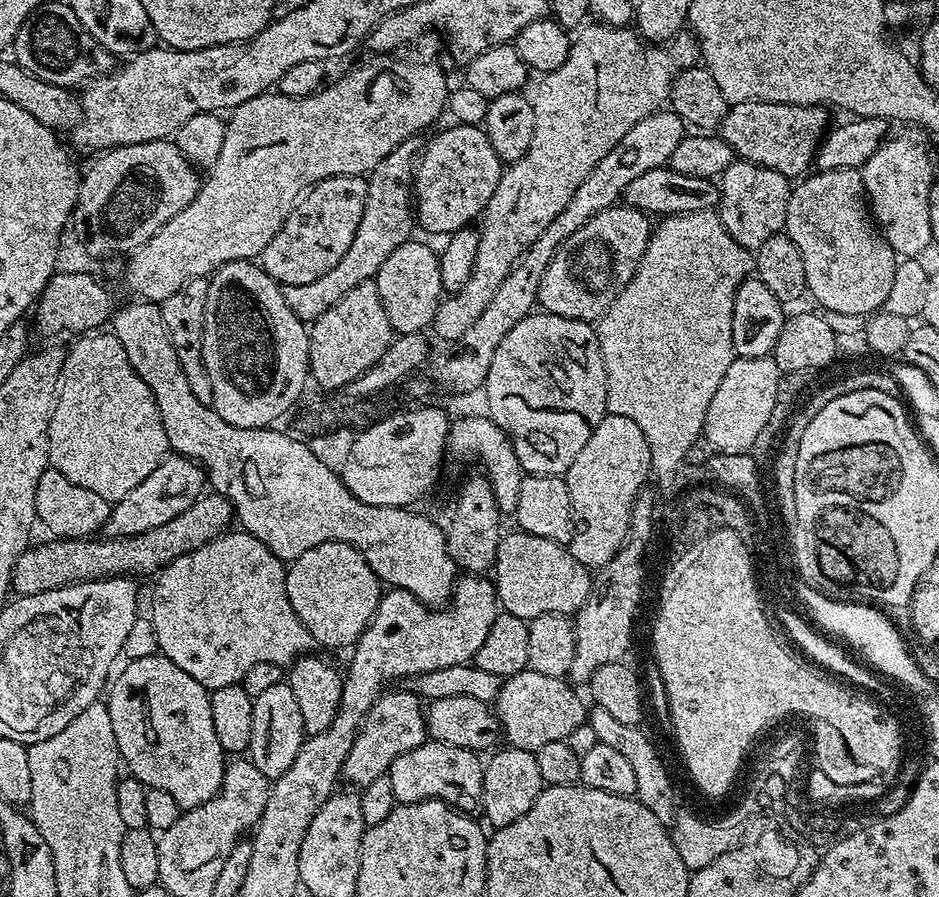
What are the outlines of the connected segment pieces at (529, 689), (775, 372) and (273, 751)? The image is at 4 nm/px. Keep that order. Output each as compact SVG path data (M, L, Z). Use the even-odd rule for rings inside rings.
M530 667L522 669L518 674L507 677L503 681L500 693L496 695L494 701L494 711L496 717L500 719L500 730L503 739L513 748L521 748L527 752L535 753L539 748L550 742L567 740L570 734L574 734L574 730L578 730L578 726L586 723L586 707L584 708L579 694L571 686L573 687L567 679L551 676L550 674L538 674L538 670Z
M736 356L718 385L714 398L710 398L710 410L706 410L703 439L713 444L716 452L734 454L748 452L751 444L764 432L764 427L778 412L776 395L781 372L771 356L742 358Z
M282 683L258 694L252 701L254 706L254 730L250 738L247 755L254 766L262 770L262 774L270 782L275 782L290 770L294 758L298 758L298 750L302 750L306 733L302 722L302 713L298 710L298 701L294 699L294 690L288 683Z

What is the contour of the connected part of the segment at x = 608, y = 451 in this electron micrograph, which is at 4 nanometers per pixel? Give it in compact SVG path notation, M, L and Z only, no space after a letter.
M605 414L602 422L590 434L590 442L582 446L582 454L574 458L574 462L568 467L563 478L570 490L570 502L572 503L572 543L570 551L578 562L582 562L589 570L598 570L618 550L628 538L628 527L632 525L632 506L636 503L636 495L645 491L644 484L650 480L652 472L652 459L650 458L650 446L646 442L646 434L638 430L638 426L630 418Z

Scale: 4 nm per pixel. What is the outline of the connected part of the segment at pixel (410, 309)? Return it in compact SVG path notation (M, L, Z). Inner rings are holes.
M419 238L398 246L398 250L394 250L394 254L382 262L382 270L378 270L374 283L382 298L386 318L390 318L393 333L424 332L431 325L445 295L439 262L439 255L435 251L432 253L431 246L423 244Z

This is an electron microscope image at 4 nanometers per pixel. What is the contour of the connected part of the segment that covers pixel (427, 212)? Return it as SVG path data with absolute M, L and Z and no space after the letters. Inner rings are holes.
M453 123L451 127L442 129L429 144L423 145L416 165L414 216L419 227L421 224L428 232L451 234L460 228L469 227L483 213L494 190L498 190L498 182L501 181L501 174L504 171L504 163L498 158L498 154L494 154L494 146L490 146L483 127L458 123Z

